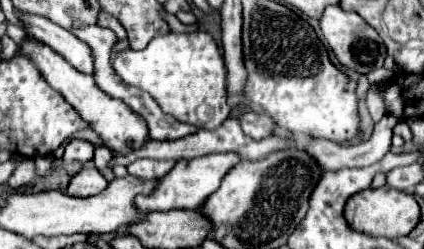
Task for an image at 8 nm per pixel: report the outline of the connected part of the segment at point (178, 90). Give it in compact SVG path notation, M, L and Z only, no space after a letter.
M193 31L193 33L167 33L155 37L143 51L123 49L113 59L115 73L123 79L123 83L139 87L141 91L149 93L163 113L173 115L181 123L189 123L203 129L219 127L229 117L229 105L227 105L227 91L225 91L225 65L221 59L221 53L217 49L217 43L209 33Z

